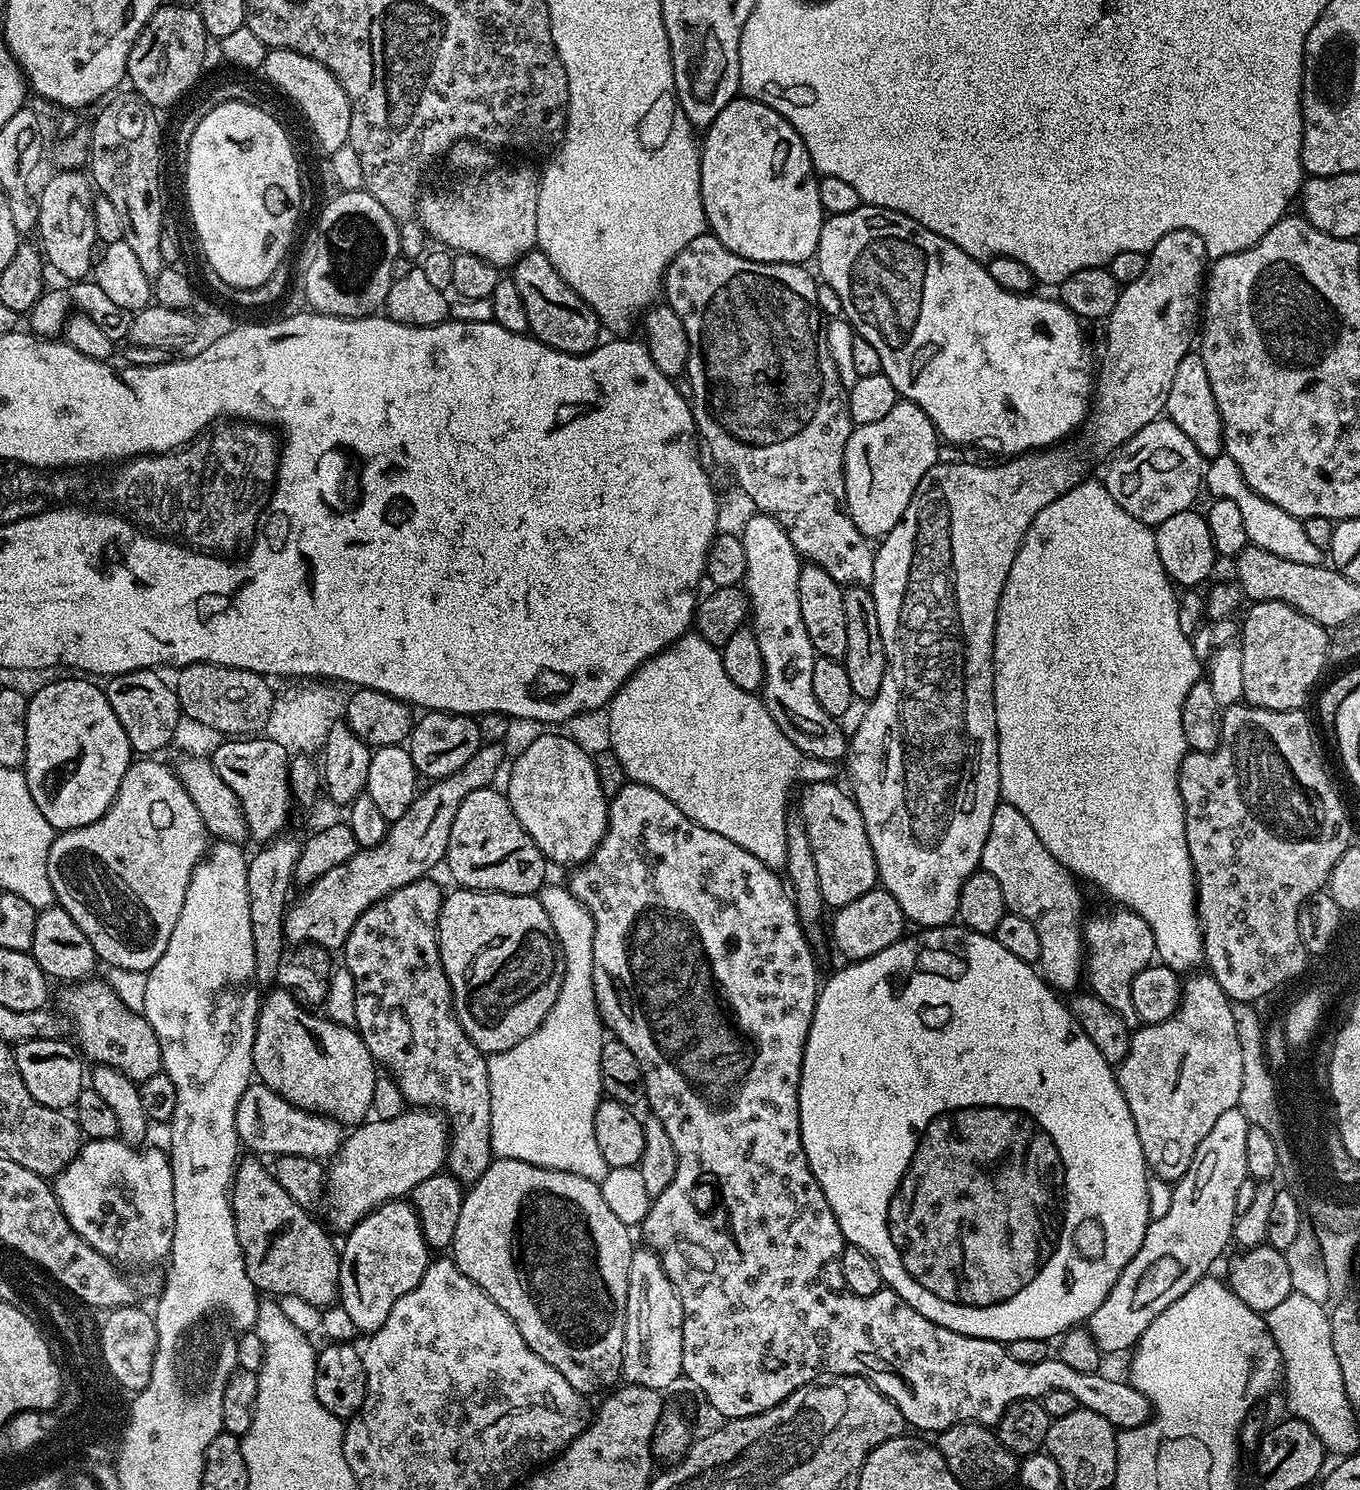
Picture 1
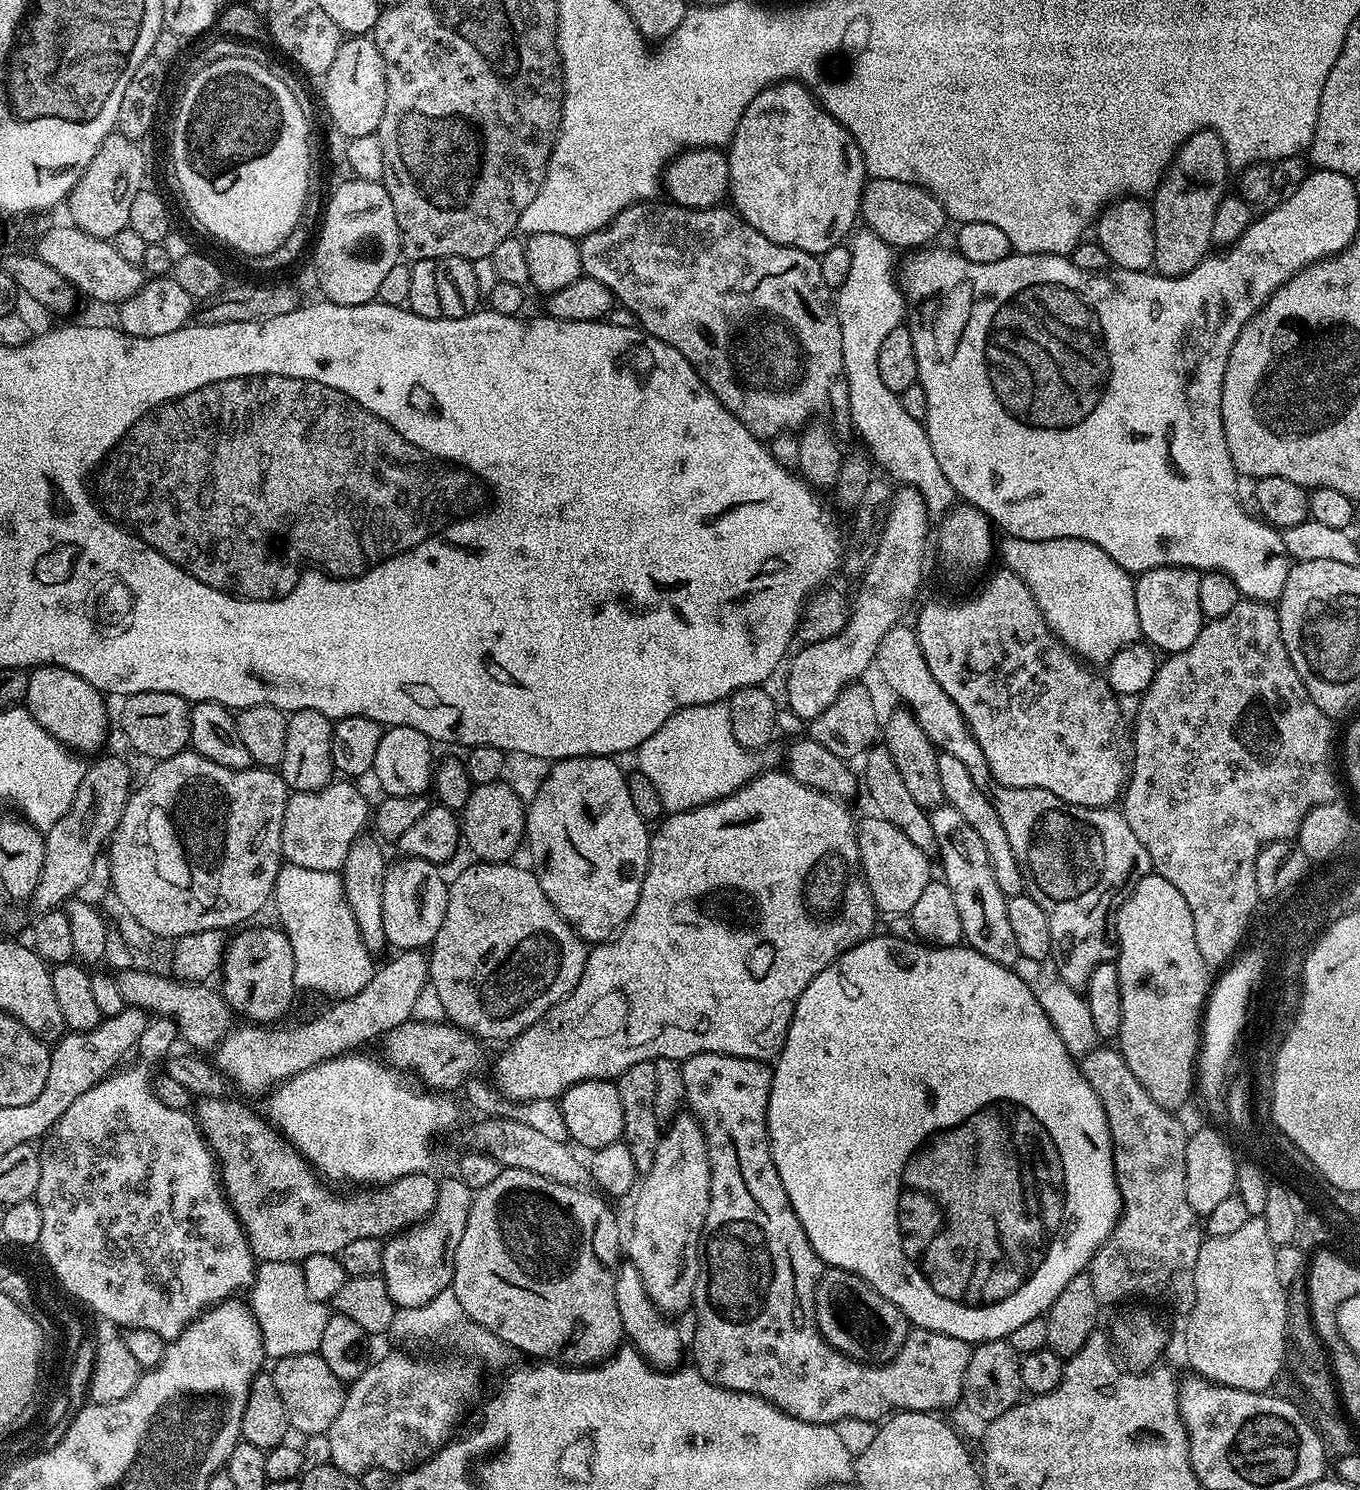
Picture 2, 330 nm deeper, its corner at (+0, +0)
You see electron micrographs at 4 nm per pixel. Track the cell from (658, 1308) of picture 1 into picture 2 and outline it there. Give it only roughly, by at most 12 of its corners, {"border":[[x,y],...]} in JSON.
{"border":[[695,1116],[663,1129],[627,1259],[665,1314],[689,1311],[710,1210]]}

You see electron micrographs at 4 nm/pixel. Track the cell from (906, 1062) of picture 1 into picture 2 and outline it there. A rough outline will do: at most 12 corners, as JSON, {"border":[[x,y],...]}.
{"border":[[876,934],[768,1145],[829,1268],[970,1345],[1122,1201],[1033,985]]}

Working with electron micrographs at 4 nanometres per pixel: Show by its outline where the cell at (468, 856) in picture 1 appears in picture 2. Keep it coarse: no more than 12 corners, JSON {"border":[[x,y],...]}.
{"border":[[500,780],[473,787],[462,840],[508,862],[526,840],[526,804]]}

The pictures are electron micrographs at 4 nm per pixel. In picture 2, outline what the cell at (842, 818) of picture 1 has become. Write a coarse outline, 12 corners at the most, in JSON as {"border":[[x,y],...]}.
{"border":[[894,822],[856,825],[881,913],[911,913],[934,872]]}

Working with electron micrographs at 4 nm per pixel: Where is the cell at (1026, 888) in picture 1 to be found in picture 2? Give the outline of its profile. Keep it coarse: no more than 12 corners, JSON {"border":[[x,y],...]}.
{"border":[[954,754],[938,755],[938,778],[982,838],[1005,897],[1024,892],[1022,870],[994,806]]}

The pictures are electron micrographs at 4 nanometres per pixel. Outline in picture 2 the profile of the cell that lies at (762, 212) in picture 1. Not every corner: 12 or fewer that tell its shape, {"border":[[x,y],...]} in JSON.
{"border":[[811,88],[746,106],[731,207],[770,242],[821,254],[853,235],[854,138]]}

